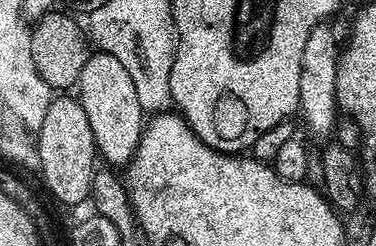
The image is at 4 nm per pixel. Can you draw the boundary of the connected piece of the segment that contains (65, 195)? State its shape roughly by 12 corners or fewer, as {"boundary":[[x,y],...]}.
{"boundary":[[80,99],[47,108],[35,153],[49,192],[84,204],[99,164]]}

